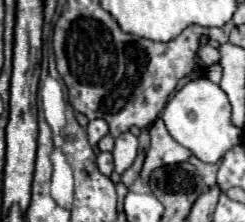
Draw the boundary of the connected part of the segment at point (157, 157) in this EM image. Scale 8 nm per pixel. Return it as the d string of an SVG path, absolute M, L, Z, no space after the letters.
M157 118L153 122L149 134L151 134L151 146L145 154L145 164L143 164L143 172L141 172L143 182L147 182L149 174L155 168L169 166L169 164L179 164L179 162L189 160L189 156L191 156L191 152L185 146L181 146L179 142L175 142L171 138L171 134L167 132L161 118Z

